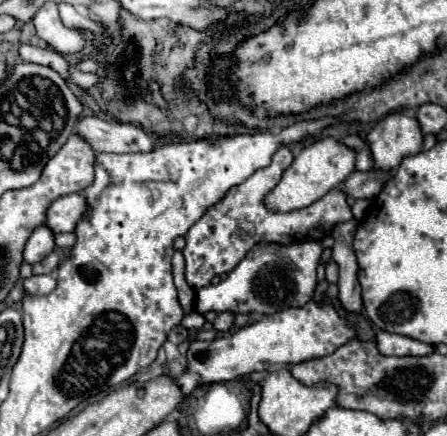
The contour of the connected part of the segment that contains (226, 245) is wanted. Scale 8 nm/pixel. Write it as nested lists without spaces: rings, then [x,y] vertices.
[[[290,148],[278,150],[274,154],[274,162],[262,170],[256,170],[242,186],[236,186],[226,194],[218,206],[212,206],[192,228],[186,232],[186,248],[182,250],[186,258],[186,282],[198,290],[210,284],[214,276],[226,274],[232,268],[240,264],[240,260],[246,256],[246,252],[260,244],[260,242],[274,242],[274,244],[294,244],[294,242],[306,242],[306,240],[322,240],[332,232],[332,228],[340,222],[346,222],[353,218],[350,206],[346,204],[348,194],[342,188],[330,190],[324,198],[318,202],[294,210],[294,212],[274,212],[266,208],[264,198],[266,194],[280,182],[284,170],[294,162],[294,154]]]

